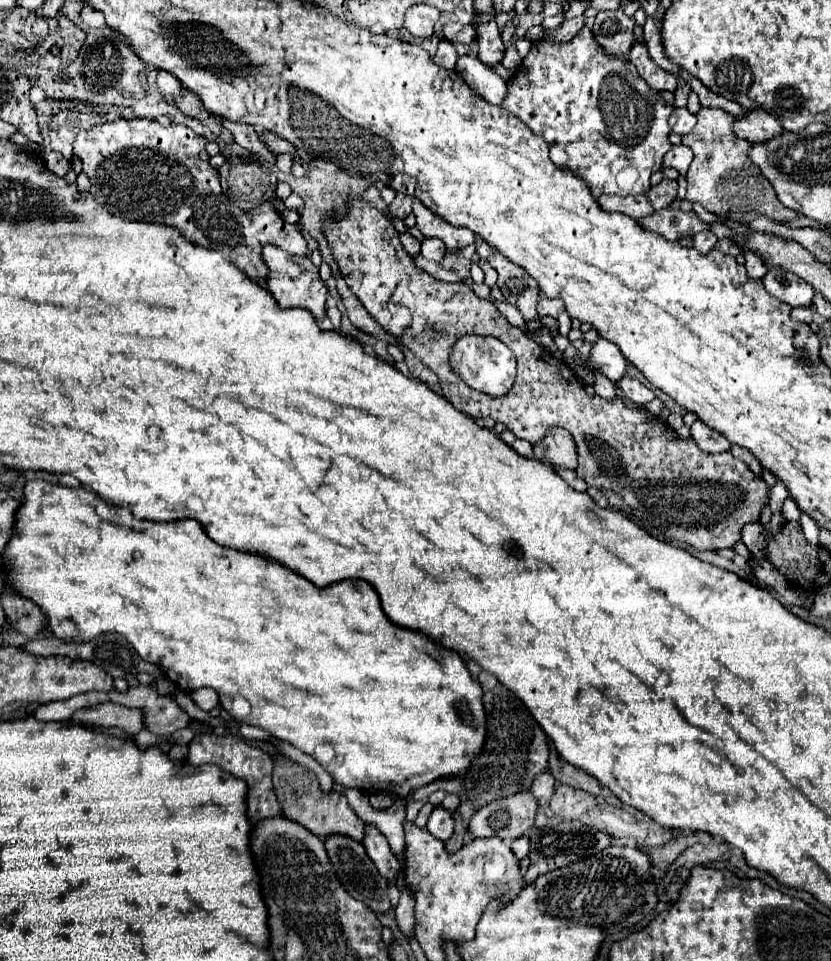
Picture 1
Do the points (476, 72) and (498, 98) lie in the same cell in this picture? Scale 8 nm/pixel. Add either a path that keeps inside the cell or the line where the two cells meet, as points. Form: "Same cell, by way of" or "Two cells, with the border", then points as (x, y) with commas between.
Same cell, by way of (491, 85)

